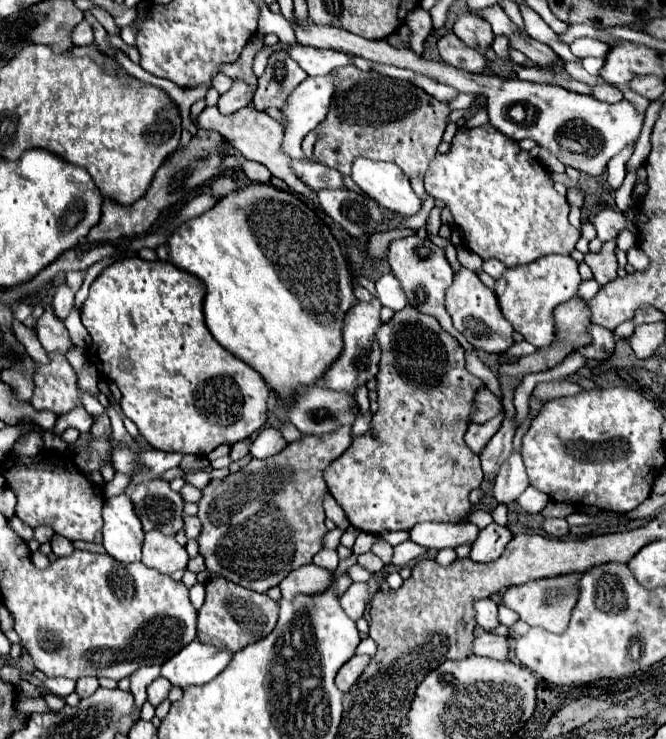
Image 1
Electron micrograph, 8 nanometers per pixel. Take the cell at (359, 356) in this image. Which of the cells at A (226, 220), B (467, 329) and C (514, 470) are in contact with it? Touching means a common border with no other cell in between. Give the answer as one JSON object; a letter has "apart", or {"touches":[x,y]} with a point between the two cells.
{"A":{"touches":[342,340]},"B":"apart","C":"apart"}

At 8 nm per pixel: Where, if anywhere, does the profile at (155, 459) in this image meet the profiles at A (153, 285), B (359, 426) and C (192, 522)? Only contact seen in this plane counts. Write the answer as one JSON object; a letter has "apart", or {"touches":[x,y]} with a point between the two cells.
{"A":{"touches":[166,451]},"B":"apart","C":"apart"}

